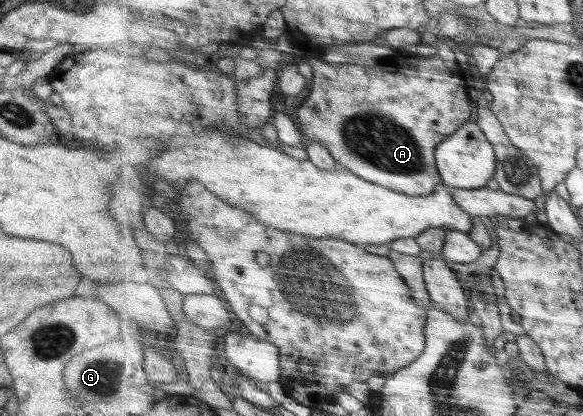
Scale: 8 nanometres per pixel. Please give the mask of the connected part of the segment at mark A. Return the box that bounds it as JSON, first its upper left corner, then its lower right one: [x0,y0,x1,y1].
[294,41,473,196]

